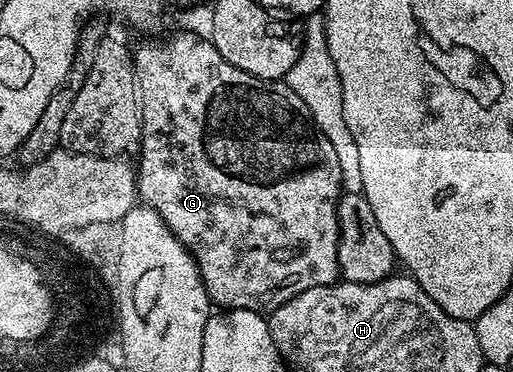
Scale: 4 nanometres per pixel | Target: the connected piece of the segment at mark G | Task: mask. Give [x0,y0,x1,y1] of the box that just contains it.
[132,32,343,314]

